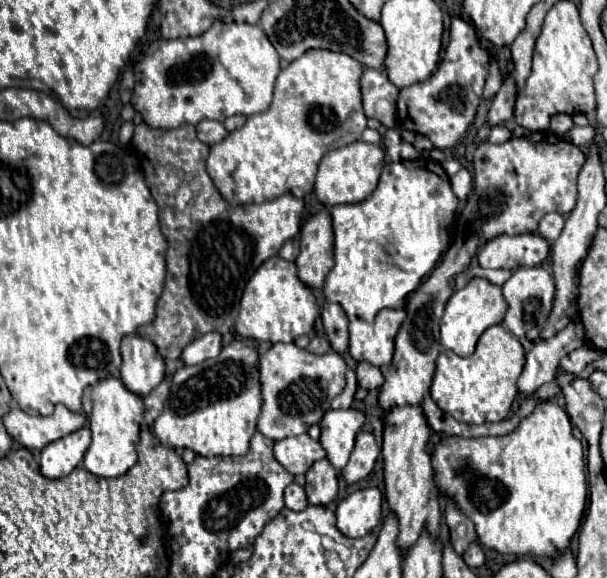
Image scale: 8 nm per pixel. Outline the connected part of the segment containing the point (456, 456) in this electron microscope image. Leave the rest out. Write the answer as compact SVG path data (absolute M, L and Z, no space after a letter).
M543 401L535 407L533 415L525 417L519 427L503 437L479 437L479 439L463 439L463 437L447 437L443 439L437 449L433 451L433 469L435 469L435 483L437 487L447 495L453 497L457 507L475 523L477 529L477 537L483 545L487 545L489 549L495 549L499 553L507 553L507 555L517 555L517 557L557 557L559 553L563 553L569 543L571 537L577 533L581 519L583 519L583 511L585 511L585 503L587 503L587 479L585 479L585 457L583 457L583 445L579 439L573 437L571 433L571 419L569 415L555 403L555 401Z

